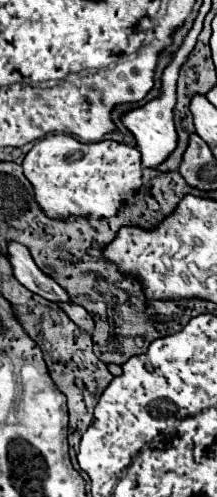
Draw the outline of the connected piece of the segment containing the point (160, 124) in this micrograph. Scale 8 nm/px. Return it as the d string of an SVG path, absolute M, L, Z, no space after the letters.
M183 41L181 47L173 53L171 57L171 63L165 67L163 75L161 75L161 93L159 97L155 97L153 101L145 103L143 107L137 107L137 109L131 109L127 113L121 115L121 123L133 133L135 141L137 141L137 149L141 153L141 159L143 159L143 165L145 167L157 167L177 145L177 133L175 133L175 127L173 127L173 103L175 103L175 83L177 83L177 71L183 63L183 59L189 55L187 47L193 47L195 43L187 43Z

